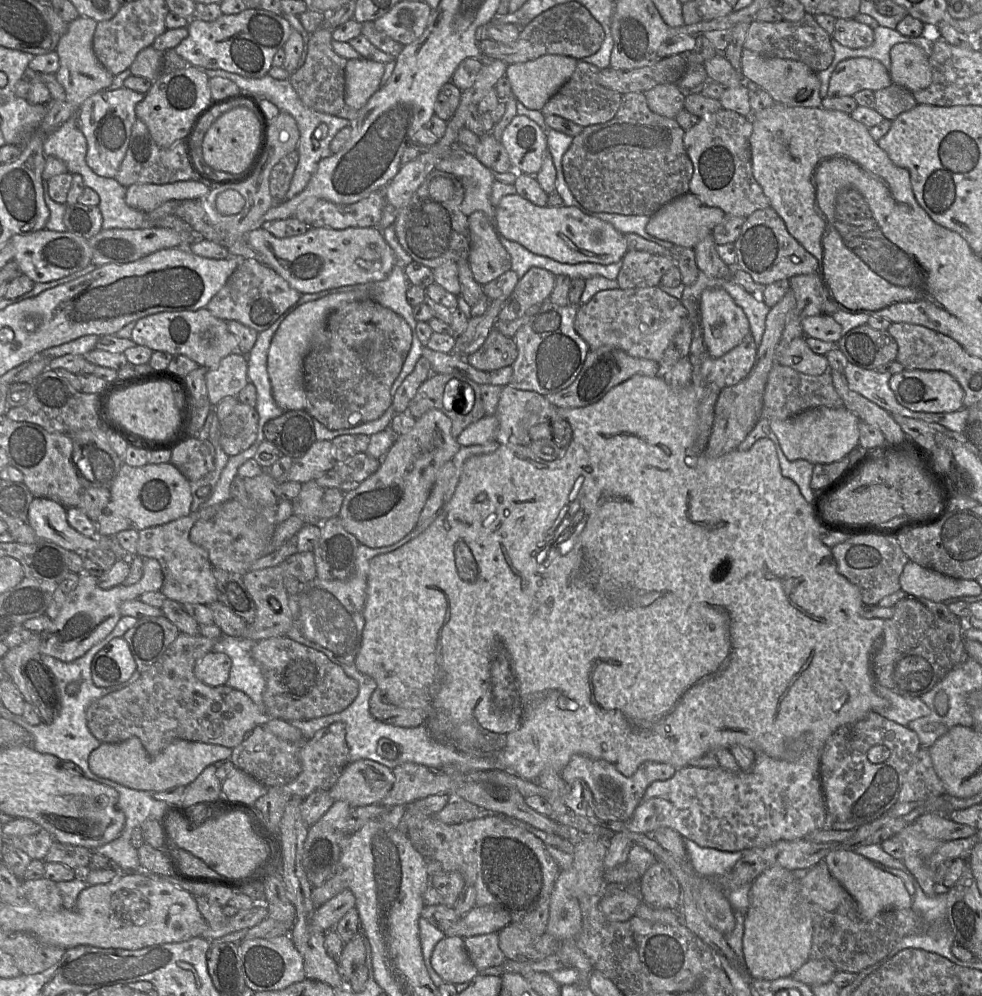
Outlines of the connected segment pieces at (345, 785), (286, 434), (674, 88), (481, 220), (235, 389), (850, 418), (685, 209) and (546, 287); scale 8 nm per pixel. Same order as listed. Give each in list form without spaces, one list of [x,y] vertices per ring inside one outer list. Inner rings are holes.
[[[363,758],[348,763],[328,792],[334,801],[345,801],[351,808],[368,806],[380,803],[393,783],[392,769]]]
[[[306,410],[286,411],[279,417],[269,420],[264,425],[265,439],[272,442],[283,455],[297,459],[304,455],[311,445],[317,441],[313,417]]]
[[[677,83],[659,84],[644,94],[649,109],[668,118],[675,118],[683,109],[686,97],[686,92]]]
[[[483,212],[472,213],[468,220],[470,229],[468,261],[475,281],[483,286],[511,270],[511,257]]]
[[[234,352],[223,358],[219,365],[205,373],[208,398],[216,406],[227,396],[236,397],[248,384],[247,356]]]
[[[815,407],[788,419],[770,418],[770,427],[788,460],[807,460],[813,464],[832,463],[849,455],[859,444],[859,423],[857,415],[845,407]]]
[[[687,192],[662,206],[649,219],[646,232],[676,246],[694,248],[724,218],[725,213],[717,207],[704,205],[697,196]]]
[[[531,268],[519,279],[511,295],[505,300],[498,320],[513,321],[522,317],[535,304],[549,300],[556,276],[542,268]]]

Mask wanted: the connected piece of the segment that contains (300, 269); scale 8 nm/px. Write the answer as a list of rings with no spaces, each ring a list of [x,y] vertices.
[[[259,227],[248,232],[246,240],[261,254],[264,265],[272,268],[301,294],[381,281],[397,264],[396,253],[376,227],[310,227],[304,234],[286,238],[275,237]]]

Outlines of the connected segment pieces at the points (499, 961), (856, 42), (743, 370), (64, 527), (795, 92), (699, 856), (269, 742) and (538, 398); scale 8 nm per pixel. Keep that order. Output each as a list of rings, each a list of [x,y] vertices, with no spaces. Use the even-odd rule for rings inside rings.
[[[498,933],[475,935],[463,939],[471,962],[479,971],[502,966],[507,958],[499,947]]]
[[[839,18],[835,21],[831,37],[841,45],[851,49],[866,48],[874,41],[874,31],[855,18]]]
[[[749,332],[743,340],[719,358],[707,354],[701,364],[702,375],[721,390],[743,380],[756,361],[757,346]]]
[[[33,498],[28,510],[28,520],[40,540],[53,542],[71,552],[85,554],[92,549],[110,549],[111,547],[112,537],[99,535],[88,537],[71,527],[67,520],[67,508],[48,498]]]
[[[743,49],[741,54],[741,75],[745,81],[764,89],[774,100],[788,107],[820,107],[820,80],[814,71],[802,62],[761,56]]]
[[[684,839],[685,849],[694,870],[701,876],[717,879],[729,872],[742,858],[751,854],[751,849],[726,852],[714,848],[703,847]]]
[[[266,724],[258,725],[249,737],[232,749],[230,761],[267,787],[283,786],[301,772],[300,749],[302,742],[289,742],[275,736]]]
[[[511,385],[503,387],[494,414],[499,421],[496,440],[504,445],[530,447],[529,430],[548,419],[561,420],[557,415],[558,408],[538,392],[516,389]]]

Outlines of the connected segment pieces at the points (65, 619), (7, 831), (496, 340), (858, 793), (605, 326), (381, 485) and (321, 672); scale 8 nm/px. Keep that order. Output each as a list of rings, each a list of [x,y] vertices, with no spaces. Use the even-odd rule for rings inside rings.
[[[144,558],[143,575],[133,585],[120,584],[110,589],[98,586],[98,578],[81,573],[80,580],[65,599],[58,616],[52,624],[40,633],[40,653],[64,662],[72,662],[83,656],[92,646],[104,639],[116,626],[120,618],[120,605],[139,597],[146,592],[160,591],[163,586],[163,572],[160,563],[154,558]]]
[[[13,818],[2,826],[3,842],[22,850],[31,859],[44,860],[55,841],[39,824],[27,818]]]
[[[493,328],[483,345],[465,359],[476,369],[491,372],[512,366],[517,357],[518,347],[514,338],[507,337]]]
[[[874,712],[855,723],[839,727],[826,741],[820,756],[820,781],[827,809],[828,827],[825,828],[857,829],[884,815],[898,802],[904,778],[920,747],[919,738],[914,731]],[[876,745],[885,746],[890,751],[889,757],[879,764],[868,759],[869,749]]]
[[[660,286],[632,289],[618,288],[600,291],[589,302],[581,304],[575,318],[574,328],[588,343],[590,350],[602,346],[611,346],[625,351],[630,356],[659,362],[686,317],[687,309],[681,301],[664,292]]]
[[[438,409],[427,411],[416,420],[408,432],[396,436],[391,448],[381,458],[381,465],[375,473],[345,491],[337,516],[344,528],[354,535],[360,544],[370,548],[389,546],[414,530],[440,469],[446,462],[452,460],[461,448],[457,438],[451,433],[451,427],[451,419],[442,411]]]
[[[275,636],[257,641],[251,656],[260,666],[266,686],[263,702],[271,718],[310,720],[345,710],[358,694],[358,683],[346,675],[338,664],[324,653],[287,636]]]

